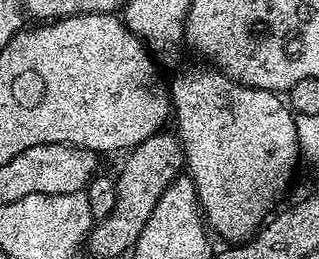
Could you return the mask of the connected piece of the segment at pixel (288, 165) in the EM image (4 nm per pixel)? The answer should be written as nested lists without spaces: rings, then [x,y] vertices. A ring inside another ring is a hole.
[[[219,71],[211,72],[200,73],[197,77],[191,77],[188,73],[180,73],[173,79],[172,85],[170,81],[170,109],[174,114],[174,125],[176,121],[177,130],[175,129],[175,132],[178,134],[180,145],[184,149],[186,173],[196,184],[196,198],[200,200],[200,208],[204,214],[207,228],[215,236],[217,233],[224,240],[224,243],[247,243],[255,238],[261,226],[269,220],[270,214],[277,208],[276,200],[287,191],[288,184],[292,181],[292,172],[296,169],[296,157],[301,156],[298,135],[296,134],[296,117],[291,108],[269,89],[255,89],[249,85],[242,85],[239,81],[233,81],[231,77]]]

